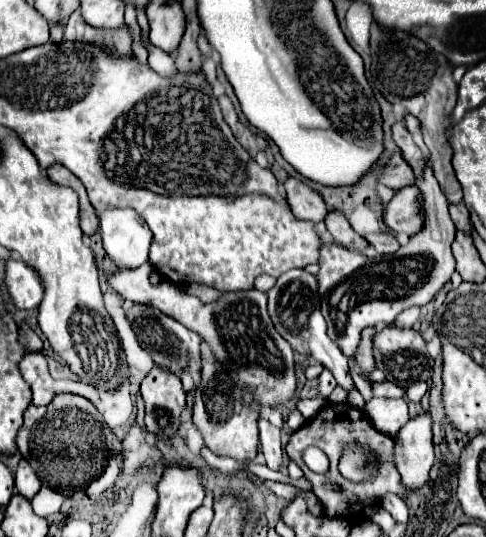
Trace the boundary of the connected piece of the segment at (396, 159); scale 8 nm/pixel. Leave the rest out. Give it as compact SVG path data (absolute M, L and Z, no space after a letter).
M395 152L391 156L391 160L387 162L387 166L381 170L377 180L379 180L379 184L385 184L385 186L389 186L393 190L399 190L403 186L413 184L413 170L401 158L401 152Z

